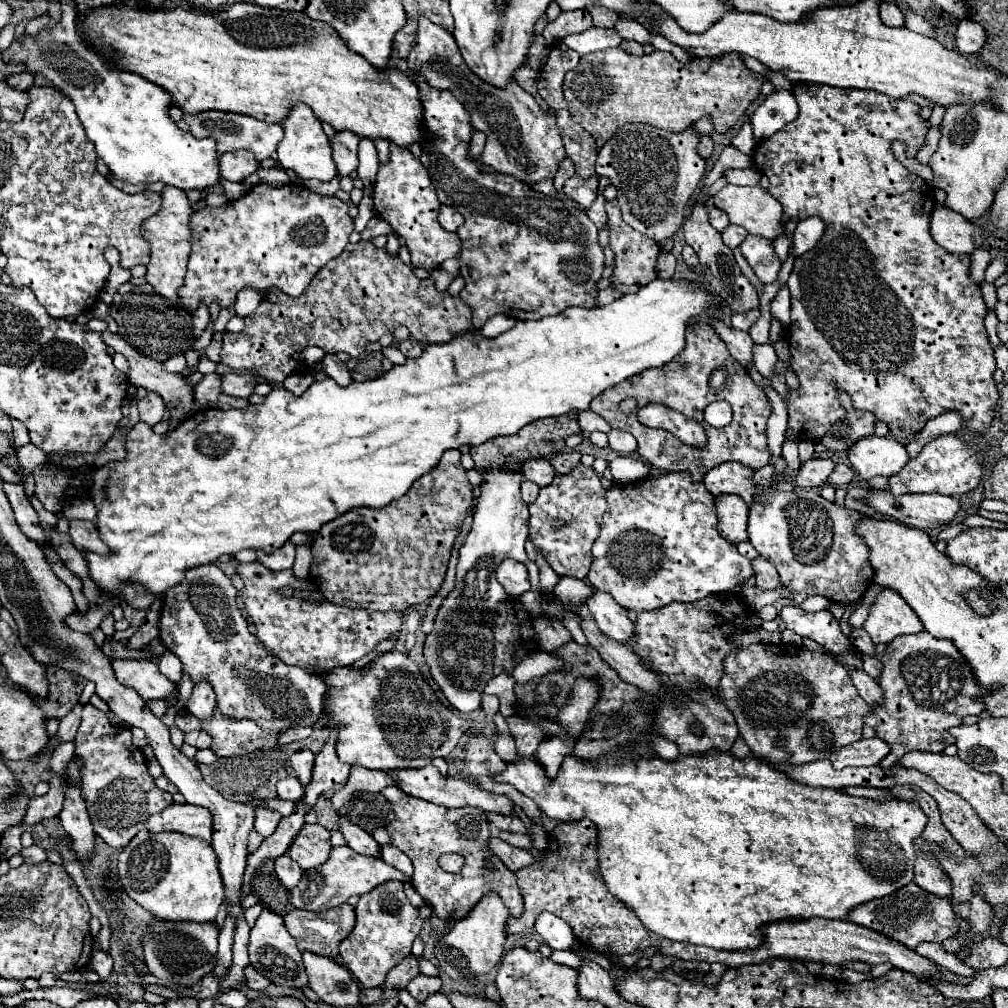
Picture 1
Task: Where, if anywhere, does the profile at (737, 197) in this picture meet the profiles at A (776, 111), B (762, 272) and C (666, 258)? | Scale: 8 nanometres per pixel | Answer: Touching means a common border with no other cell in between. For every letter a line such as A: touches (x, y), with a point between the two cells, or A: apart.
A: apart
B: touches (760, 236)
C: apart

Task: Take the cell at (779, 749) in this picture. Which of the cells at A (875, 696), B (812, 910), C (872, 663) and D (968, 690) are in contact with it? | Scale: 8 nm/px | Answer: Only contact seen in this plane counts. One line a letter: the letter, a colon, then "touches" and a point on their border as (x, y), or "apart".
A: touches (856, 689)
B: touches (762, 759)
C: apart
D: touches (866, 714)

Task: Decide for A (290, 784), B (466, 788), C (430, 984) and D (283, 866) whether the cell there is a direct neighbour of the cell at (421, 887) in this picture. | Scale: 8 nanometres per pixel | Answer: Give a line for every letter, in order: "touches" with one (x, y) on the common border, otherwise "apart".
A: apart
B: touches (436, 803)
C: apart
D: apart

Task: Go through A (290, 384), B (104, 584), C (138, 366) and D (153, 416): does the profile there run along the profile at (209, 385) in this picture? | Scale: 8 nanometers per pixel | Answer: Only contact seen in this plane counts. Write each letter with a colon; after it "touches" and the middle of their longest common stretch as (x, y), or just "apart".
A: apart
B: touches (207, 407)
C: touches (193, 398)
D: apart

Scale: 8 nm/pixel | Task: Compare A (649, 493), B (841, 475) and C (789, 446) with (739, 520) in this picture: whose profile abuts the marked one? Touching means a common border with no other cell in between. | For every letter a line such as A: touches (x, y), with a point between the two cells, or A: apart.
A: touches (717, 524)
B: apart
C: apart

